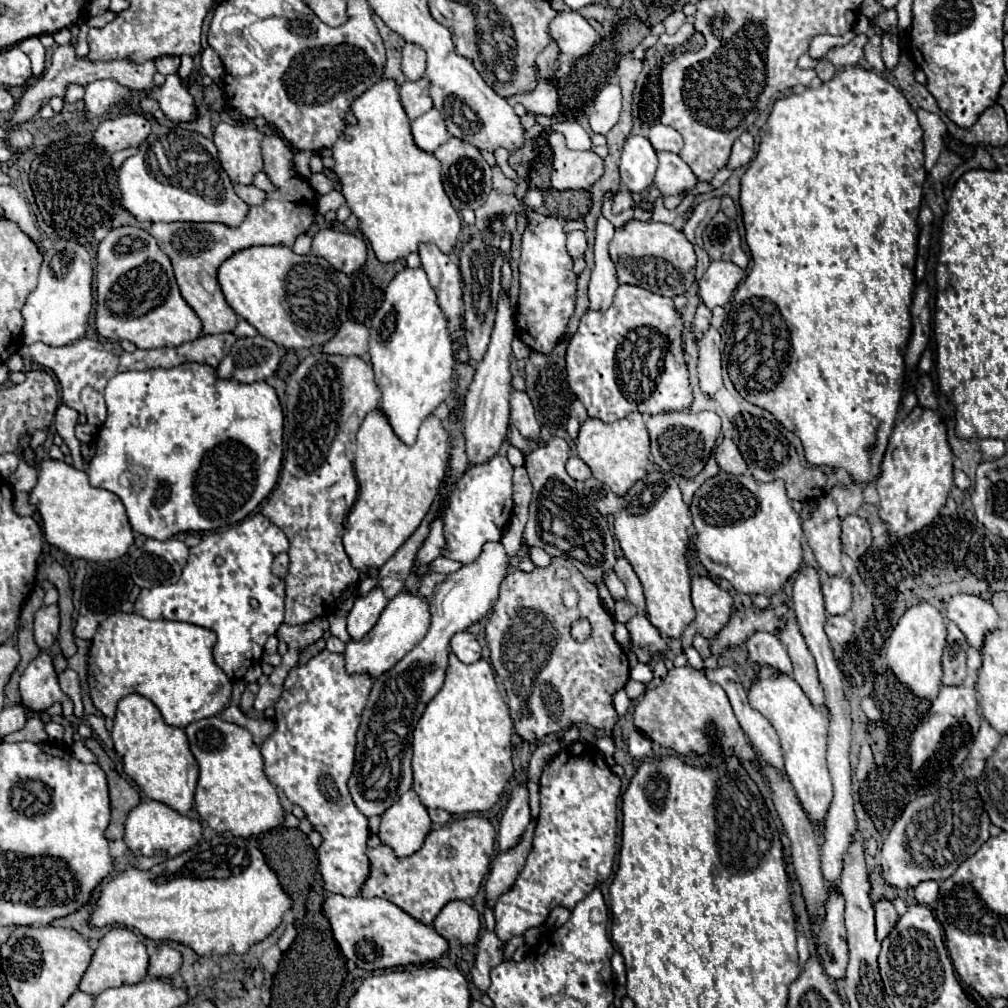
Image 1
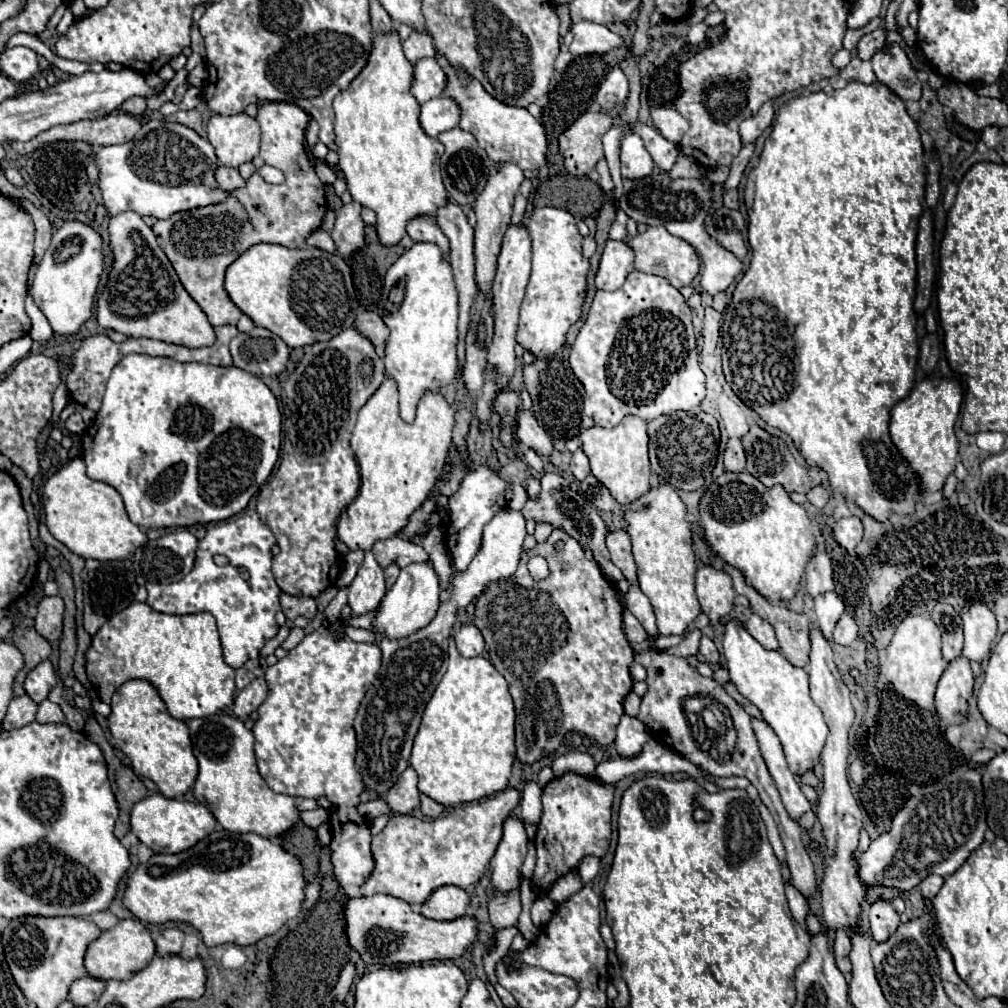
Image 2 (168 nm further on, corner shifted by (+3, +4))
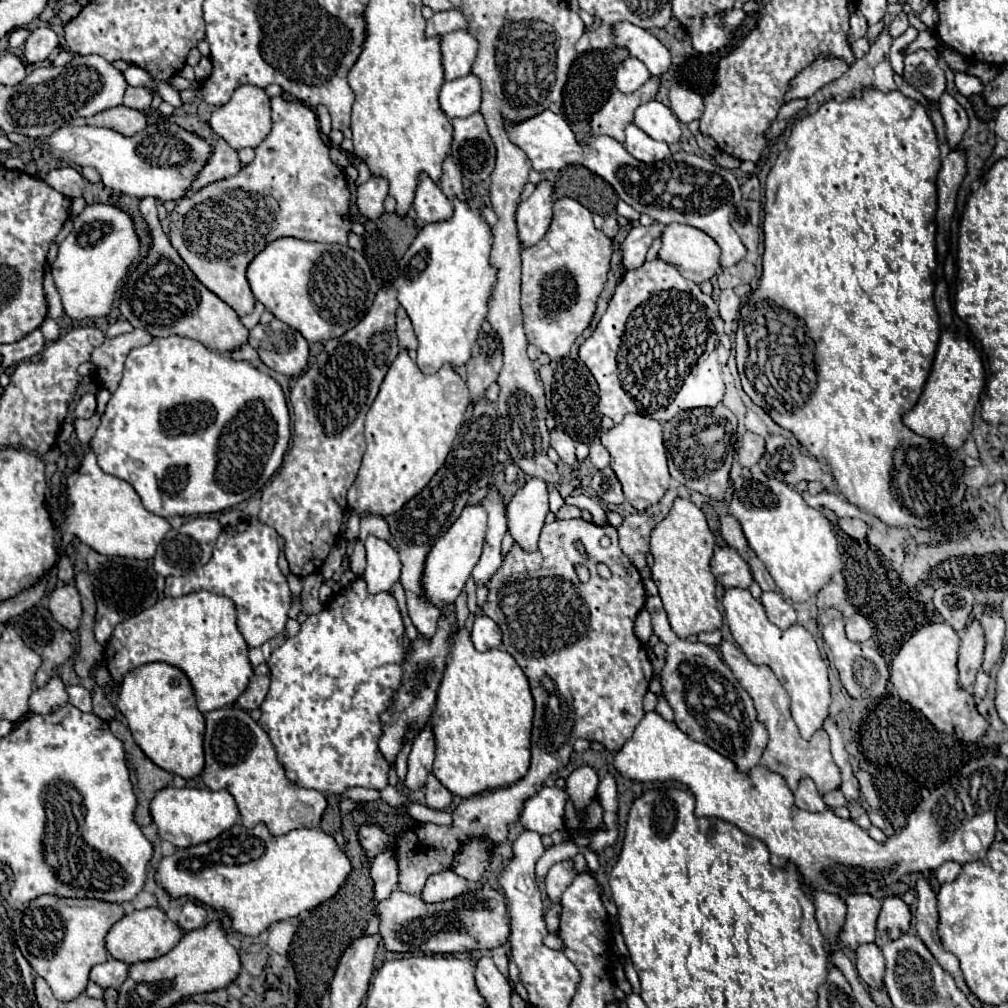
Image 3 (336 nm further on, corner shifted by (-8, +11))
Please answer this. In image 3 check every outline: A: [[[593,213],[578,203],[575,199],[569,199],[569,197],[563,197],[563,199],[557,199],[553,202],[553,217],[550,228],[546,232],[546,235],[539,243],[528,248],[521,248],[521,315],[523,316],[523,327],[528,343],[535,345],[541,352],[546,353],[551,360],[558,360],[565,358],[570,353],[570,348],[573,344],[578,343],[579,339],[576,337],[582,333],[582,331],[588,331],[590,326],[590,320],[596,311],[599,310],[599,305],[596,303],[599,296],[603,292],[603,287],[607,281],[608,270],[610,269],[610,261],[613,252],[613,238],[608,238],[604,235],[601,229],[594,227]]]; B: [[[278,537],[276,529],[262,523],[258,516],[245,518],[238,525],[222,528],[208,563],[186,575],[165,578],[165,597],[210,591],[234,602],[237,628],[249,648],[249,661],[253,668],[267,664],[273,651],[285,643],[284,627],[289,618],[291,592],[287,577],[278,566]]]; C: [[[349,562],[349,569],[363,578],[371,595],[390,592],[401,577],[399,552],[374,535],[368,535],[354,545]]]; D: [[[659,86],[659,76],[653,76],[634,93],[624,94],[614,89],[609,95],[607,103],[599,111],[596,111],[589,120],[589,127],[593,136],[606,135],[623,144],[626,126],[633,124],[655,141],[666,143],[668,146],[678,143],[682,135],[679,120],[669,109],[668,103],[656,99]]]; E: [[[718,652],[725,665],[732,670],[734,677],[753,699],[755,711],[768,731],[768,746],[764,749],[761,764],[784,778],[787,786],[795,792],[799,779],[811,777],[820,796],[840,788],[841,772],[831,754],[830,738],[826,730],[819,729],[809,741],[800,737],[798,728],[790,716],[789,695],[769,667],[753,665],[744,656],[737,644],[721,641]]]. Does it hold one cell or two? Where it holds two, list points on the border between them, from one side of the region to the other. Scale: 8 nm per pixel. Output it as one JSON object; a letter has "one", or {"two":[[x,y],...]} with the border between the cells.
{"A":"one","B":{"two":[[283,632],[266,640],[249,649]]},"C":{"two":[[364,538],[366,563],[362,574],[363,577]]},"D":{"two":[[655,99],[651,98],[643,102],[635,110],[632,115],[633,123]]},"E":"one"}

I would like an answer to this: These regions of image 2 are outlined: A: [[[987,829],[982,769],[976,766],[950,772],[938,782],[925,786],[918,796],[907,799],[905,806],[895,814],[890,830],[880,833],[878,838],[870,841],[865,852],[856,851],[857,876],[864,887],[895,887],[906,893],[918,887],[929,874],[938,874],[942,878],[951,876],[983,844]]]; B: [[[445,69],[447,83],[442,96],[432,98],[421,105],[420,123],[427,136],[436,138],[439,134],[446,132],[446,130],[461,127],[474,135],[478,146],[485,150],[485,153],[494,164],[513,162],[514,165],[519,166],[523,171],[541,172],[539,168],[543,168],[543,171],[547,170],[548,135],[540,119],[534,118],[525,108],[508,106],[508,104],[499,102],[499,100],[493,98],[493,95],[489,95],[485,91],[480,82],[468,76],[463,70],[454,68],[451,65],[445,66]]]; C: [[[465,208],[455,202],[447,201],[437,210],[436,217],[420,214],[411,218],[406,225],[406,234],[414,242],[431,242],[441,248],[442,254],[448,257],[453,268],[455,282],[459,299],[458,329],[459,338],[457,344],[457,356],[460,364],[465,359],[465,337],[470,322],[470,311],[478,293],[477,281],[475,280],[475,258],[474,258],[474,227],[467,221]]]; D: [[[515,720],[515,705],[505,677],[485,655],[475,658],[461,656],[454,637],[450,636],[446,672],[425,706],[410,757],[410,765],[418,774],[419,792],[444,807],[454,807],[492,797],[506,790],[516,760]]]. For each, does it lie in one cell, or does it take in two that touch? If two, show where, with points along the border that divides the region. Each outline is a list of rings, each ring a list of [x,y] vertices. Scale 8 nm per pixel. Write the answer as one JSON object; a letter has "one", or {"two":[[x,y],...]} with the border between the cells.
{"A":"one","B":{"two":[[442,95],[450,97],[458,106],[460,110],[458,126]]},"C":{"two":[[436,217],[436,224],[449,242],[448,256]]},"D":"one"}

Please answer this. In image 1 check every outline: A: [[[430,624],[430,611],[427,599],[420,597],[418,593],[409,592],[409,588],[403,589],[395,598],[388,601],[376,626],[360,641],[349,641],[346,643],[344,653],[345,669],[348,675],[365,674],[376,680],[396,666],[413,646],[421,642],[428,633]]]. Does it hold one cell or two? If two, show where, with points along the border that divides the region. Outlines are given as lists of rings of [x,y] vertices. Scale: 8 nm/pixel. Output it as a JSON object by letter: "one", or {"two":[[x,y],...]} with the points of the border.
{"A":"one"}

